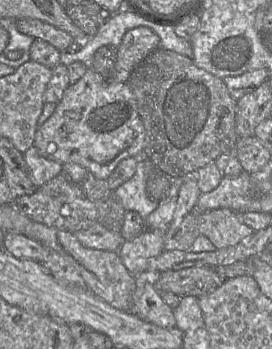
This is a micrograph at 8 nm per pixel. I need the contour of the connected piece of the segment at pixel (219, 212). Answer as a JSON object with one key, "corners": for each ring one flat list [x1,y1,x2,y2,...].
{"corners":[[227,208,197,212,197,227,217,249,236,245,254,233,237,212]]}

